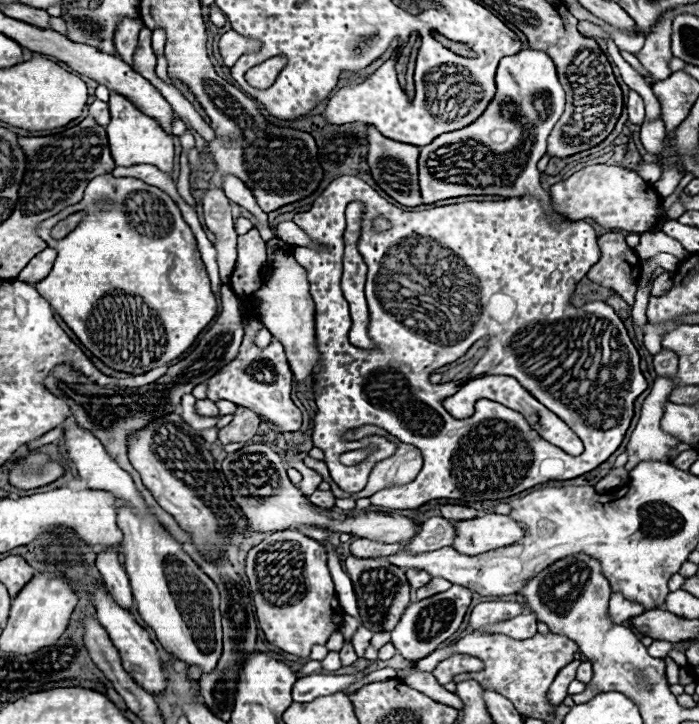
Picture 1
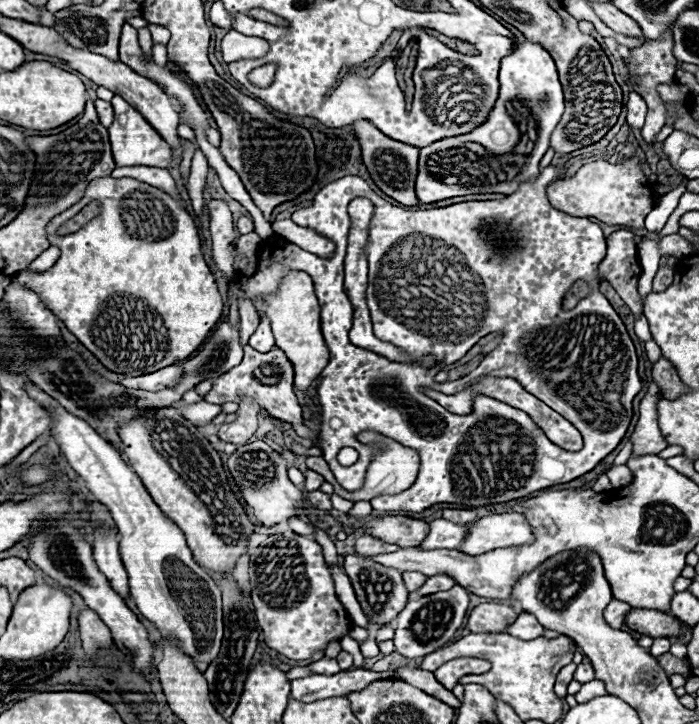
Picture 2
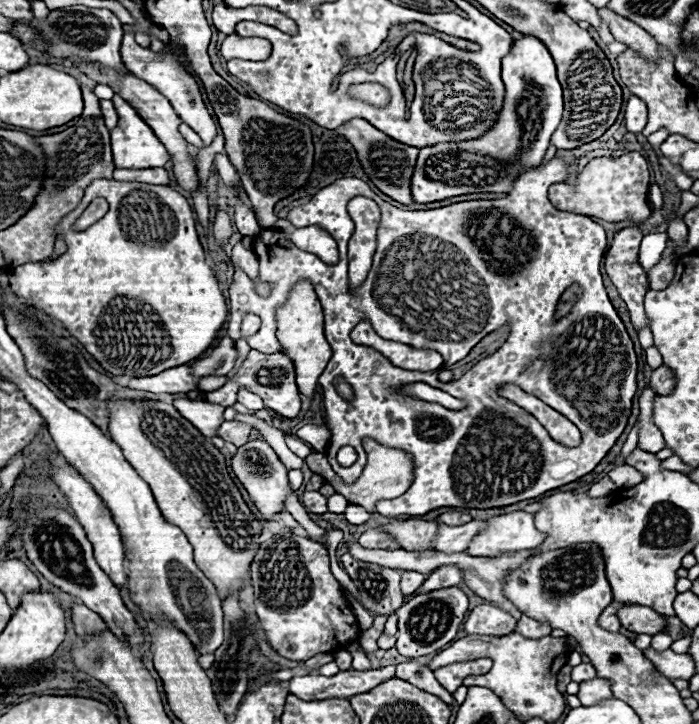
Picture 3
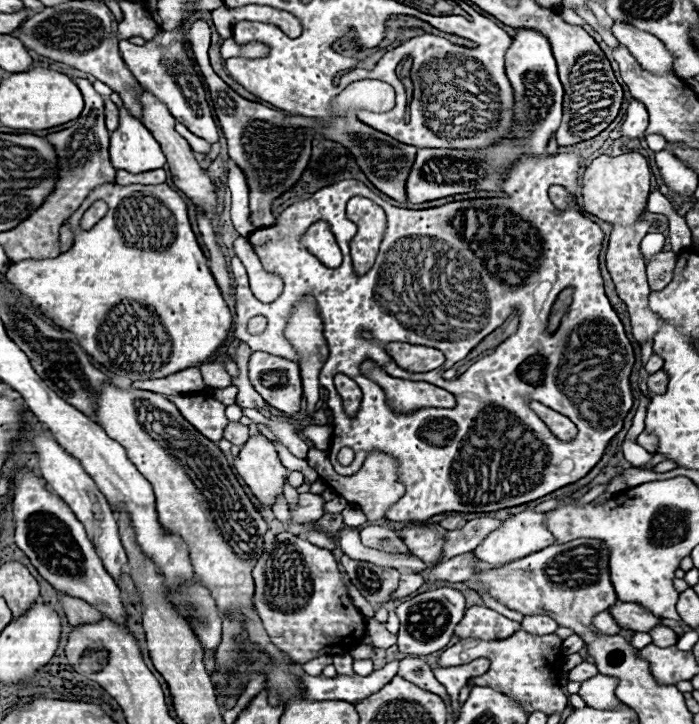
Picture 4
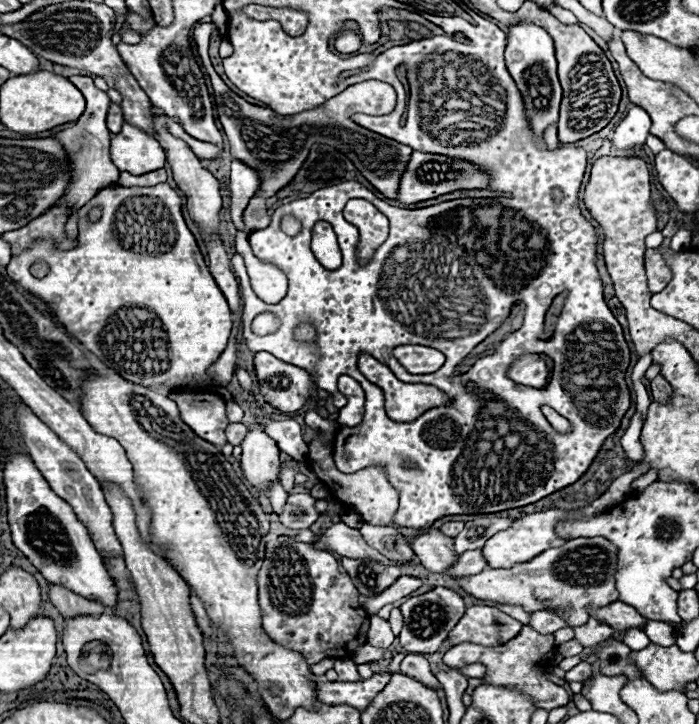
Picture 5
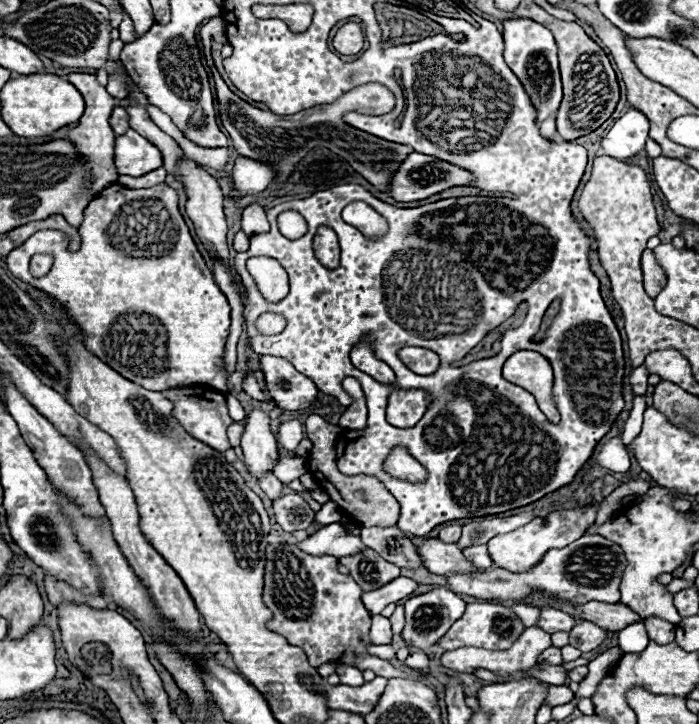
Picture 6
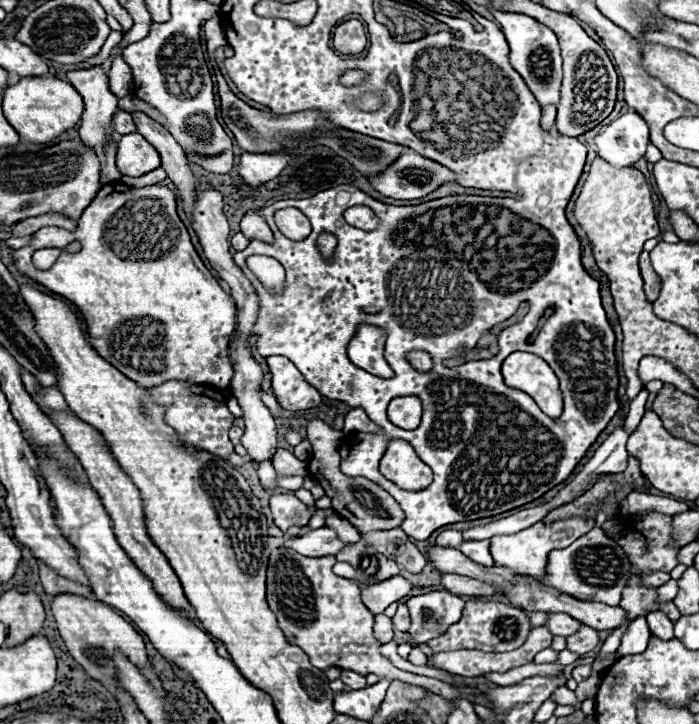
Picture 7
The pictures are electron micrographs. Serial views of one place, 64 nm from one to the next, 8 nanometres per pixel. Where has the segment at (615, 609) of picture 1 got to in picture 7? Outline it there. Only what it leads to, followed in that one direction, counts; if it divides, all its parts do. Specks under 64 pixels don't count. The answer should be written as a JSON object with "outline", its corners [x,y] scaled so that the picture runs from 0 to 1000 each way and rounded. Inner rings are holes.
{"outline":[[[833,865],[830,873],[824,873],[821,878],[813,878],[810,881],[810,898],[827,903],[827,906],[835,906],[838,901],[850,898],[850,892],[856,890],[856,873],[844,865]]]}

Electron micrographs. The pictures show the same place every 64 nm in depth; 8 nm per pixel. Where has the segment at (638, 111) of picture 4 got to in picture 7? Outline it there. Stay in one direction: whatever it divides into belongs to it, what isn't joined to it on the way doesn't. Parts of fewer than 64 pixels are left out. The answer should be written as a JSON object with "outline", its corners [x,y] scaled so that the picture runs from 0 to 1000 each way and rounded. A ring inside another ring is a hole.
{"outline":[[[896,155],[887,163],[881,163],[876,171],[867,174],[864,182],[858,182],[850,191],[853,202],[856,202],[856,218],[867,221],[870,227],[878,227],[878,232],[896,232],[904,229],[907,224],[913,224],[916,218],[921,218],[924,213],[924,202],[927,202],[927,171],[918,166],[918,160],[913,160],[910,155]]]}

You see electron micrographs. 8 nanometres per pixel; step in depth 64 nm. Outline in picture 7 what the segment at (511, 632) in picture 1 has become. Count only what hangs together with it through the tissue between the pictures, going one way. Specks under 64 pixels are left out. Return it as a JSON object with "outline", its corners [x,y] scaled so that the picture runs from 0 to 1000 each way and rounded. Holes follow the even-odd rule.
{"outline":[[[784,848],[784,862],[781,862],[784,867],[787,867],[787,873],[793,876],[793,878],[815,878],[815,876],[821,876],[821,873],[827,873],[827,867],[833,867],[833,859],[827,859],[827,856],[821,856],[818,851],[813,851],[813,848]]]}

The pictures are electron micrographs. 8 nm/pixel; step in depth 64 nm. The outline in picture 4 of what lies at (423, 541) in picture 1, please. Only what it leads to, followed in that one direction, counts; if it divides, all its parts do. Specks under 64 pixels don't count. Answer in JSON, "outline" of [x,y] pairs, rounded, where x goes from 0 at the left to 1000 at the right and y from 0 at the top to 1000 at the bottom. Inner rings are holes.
{"outline":[[[681,715],[681,718],[667,721],[664,729],[641,735],[638,751],[635,751],[638,771],[647,771],[647,768],[655,768],[655,765],[664,765],[664,762],[675,762],[715,724],[718,721],[710,718],[710,715]]]}

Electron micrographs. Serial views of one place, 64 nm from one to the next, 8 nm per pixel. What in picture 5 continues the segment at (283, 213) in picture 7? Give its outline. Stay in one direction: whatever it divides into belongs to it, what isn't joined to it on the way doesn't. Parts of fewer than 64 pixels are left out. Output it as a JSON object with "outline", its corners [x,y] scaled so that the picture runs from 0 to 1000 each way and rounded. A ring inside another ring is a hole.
{"outline":[[[406,298],[406,301],[403,301],[403,318],[406,318],[412,326],[423,326],[423,323],[432,318],[432,309],[429,309],[421,298]]]}

